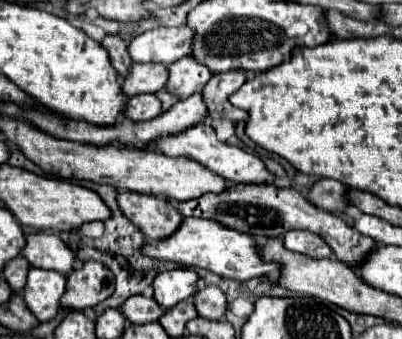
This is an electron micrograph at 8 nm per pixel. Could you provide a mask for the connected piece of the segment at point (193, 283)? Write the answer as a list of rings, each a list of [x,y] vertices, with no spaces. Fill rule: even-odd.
[[[176,268],[170,272],[160,272],[154,280],[154,298],[168,310],[182,300],[192,300],[198,292],[200,276],[192,268]]]

